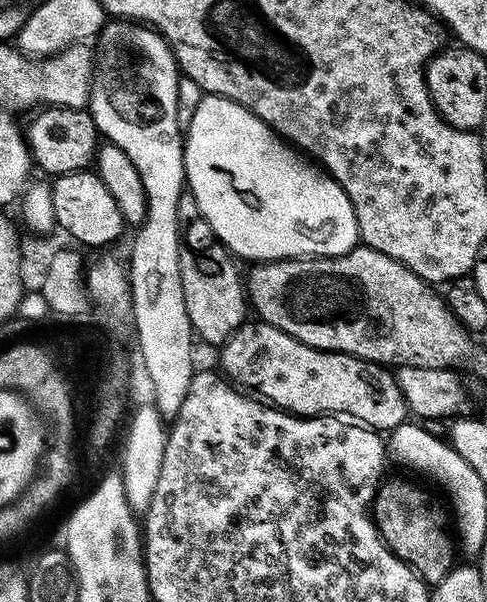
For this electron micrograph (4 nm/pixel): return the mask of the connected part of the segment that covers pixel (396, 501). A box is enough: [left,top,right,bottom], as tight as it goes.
[372,478,456,584]

